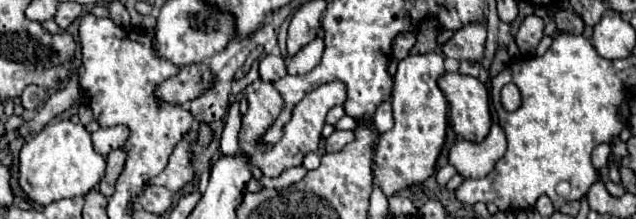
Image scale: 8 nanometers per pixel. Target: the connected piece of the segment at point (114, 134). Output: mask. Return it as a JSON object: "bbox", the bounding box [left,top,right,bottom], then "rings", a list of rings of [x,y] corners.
{"bbox":[92,127,128,155],"rings":[[[110,127],[110,129],[98,129],[92,133],[92,145],[96,153],[106,155],[114,149],[122,147],[122,141],[126,141],[128,129],[126,127]]]}

